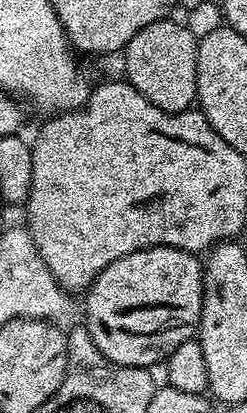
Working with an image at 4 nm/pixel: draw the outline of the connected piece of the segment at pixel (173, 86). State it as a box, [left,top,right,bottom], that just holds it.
[121,18,199,112]

